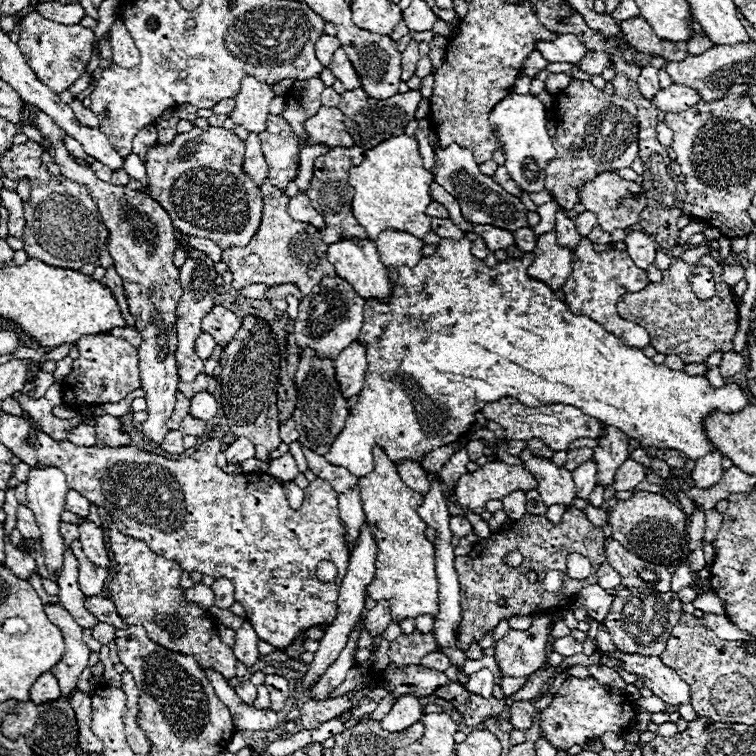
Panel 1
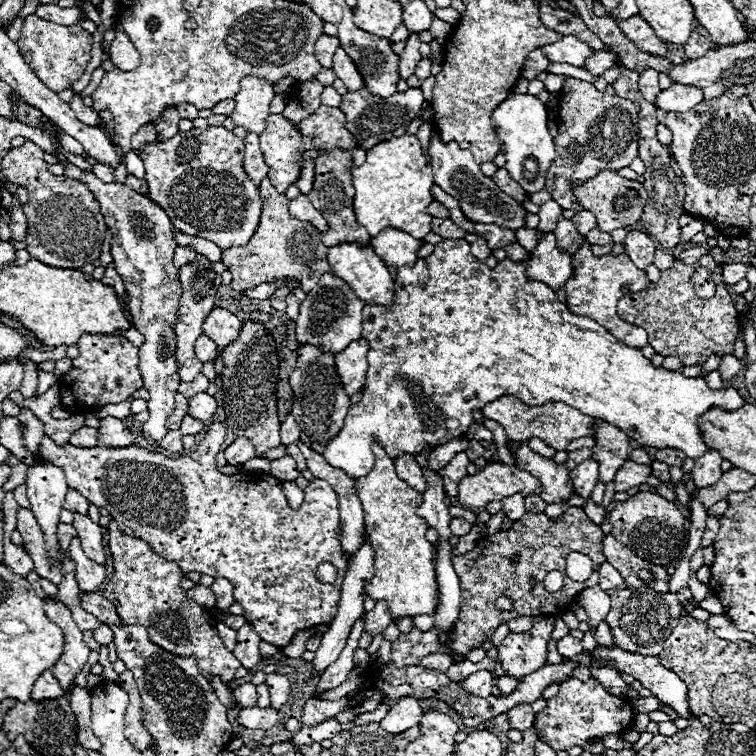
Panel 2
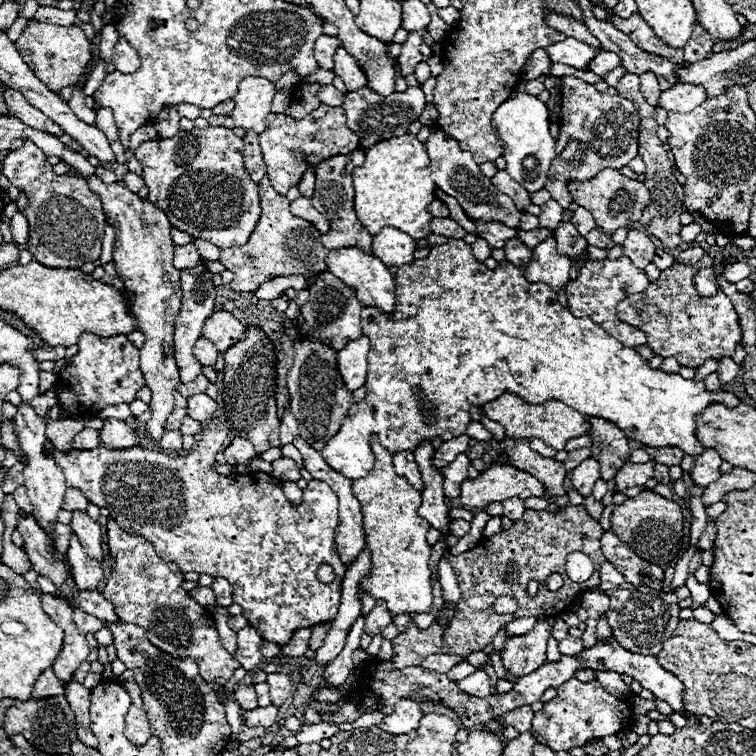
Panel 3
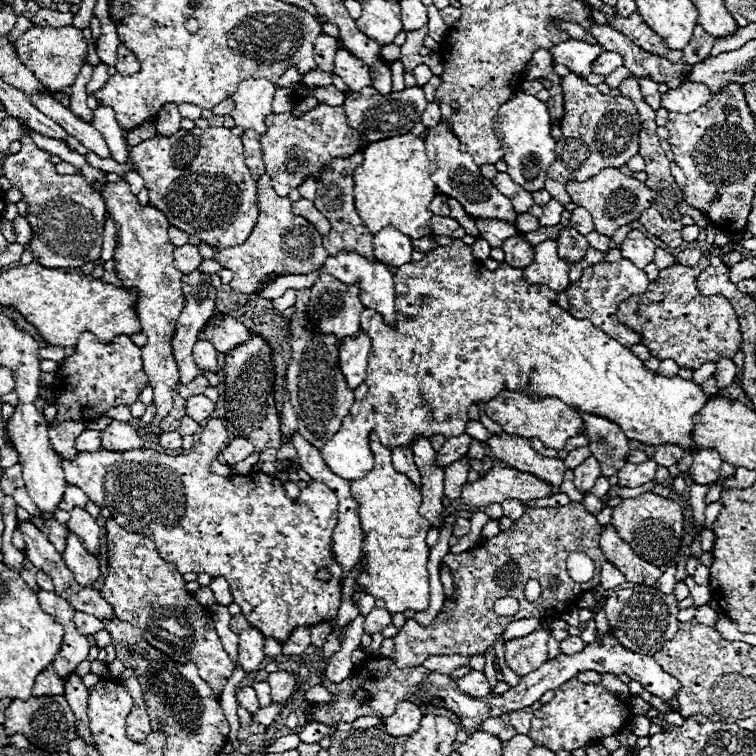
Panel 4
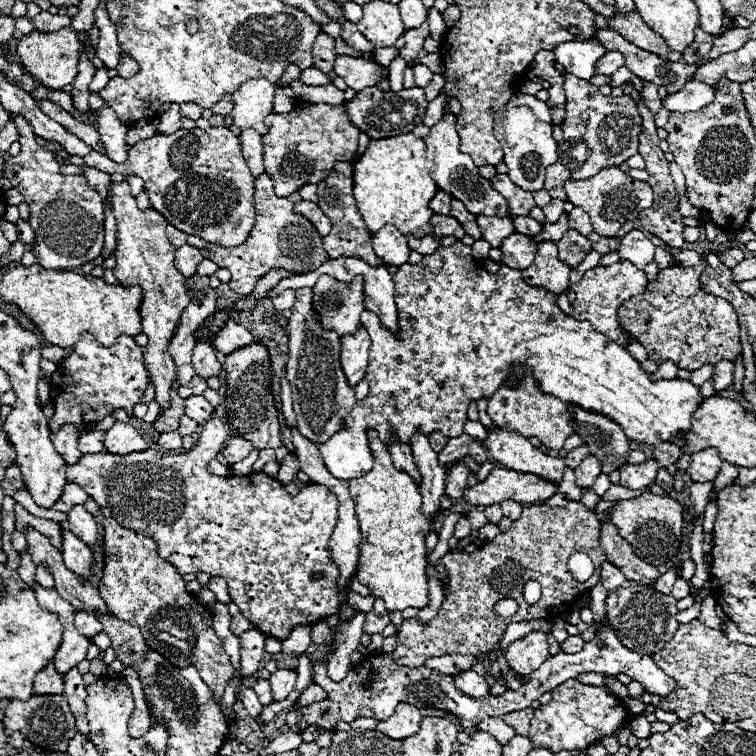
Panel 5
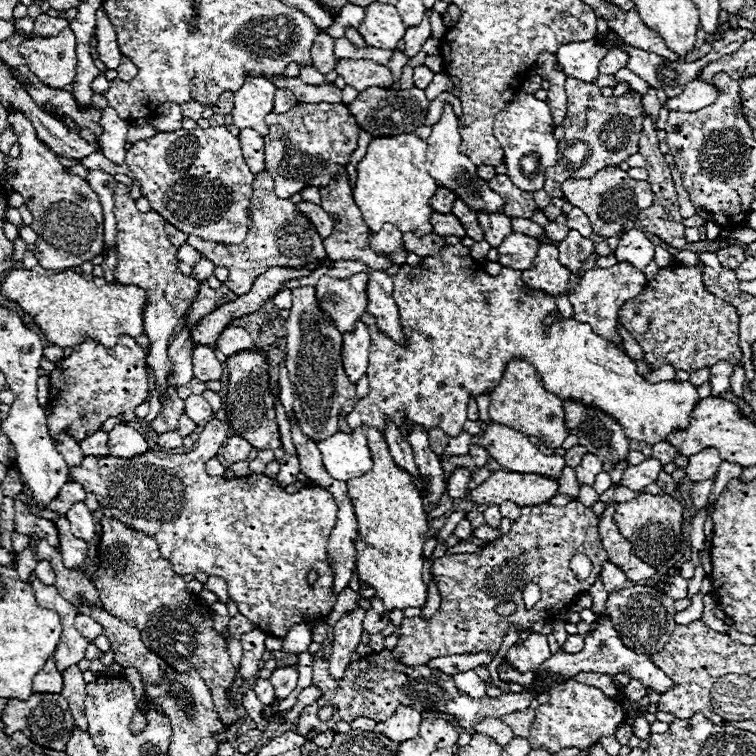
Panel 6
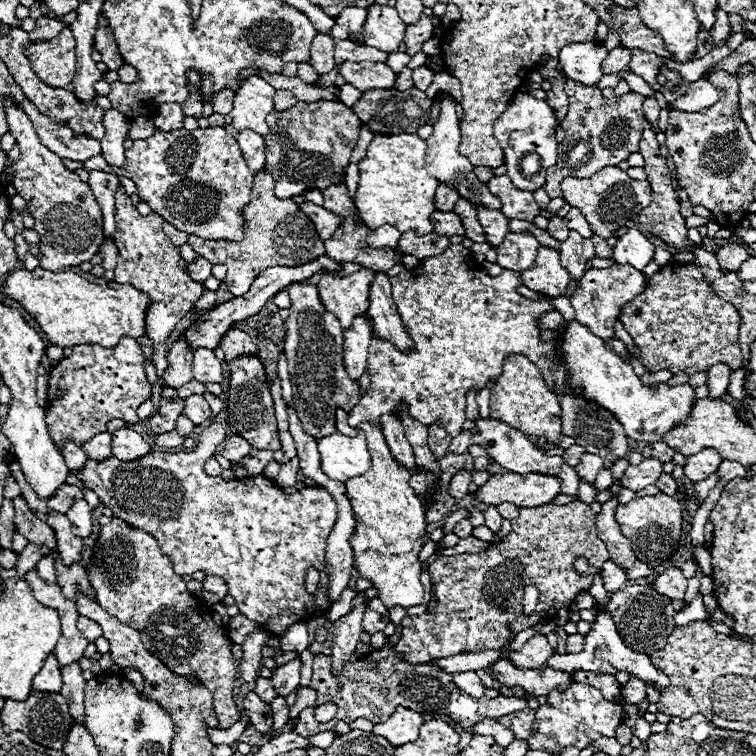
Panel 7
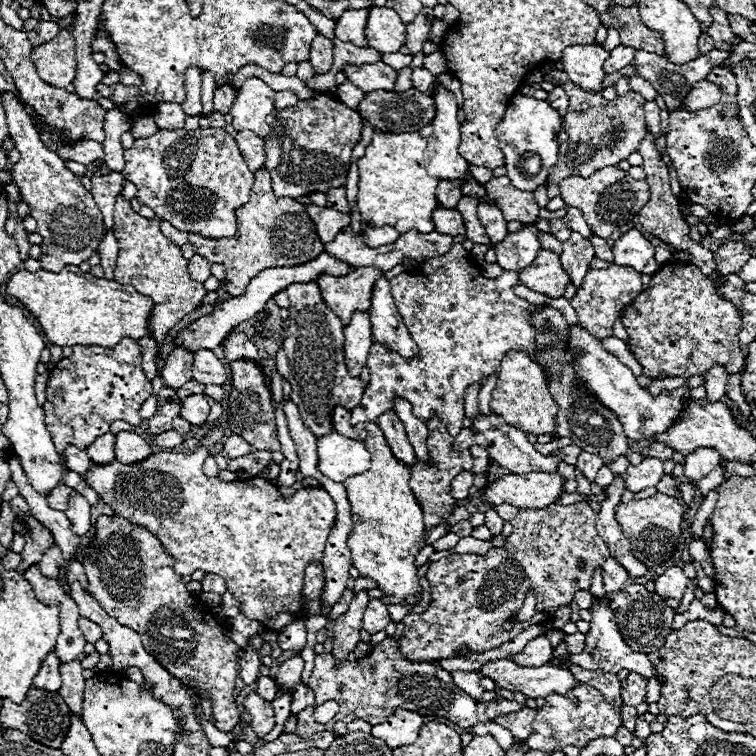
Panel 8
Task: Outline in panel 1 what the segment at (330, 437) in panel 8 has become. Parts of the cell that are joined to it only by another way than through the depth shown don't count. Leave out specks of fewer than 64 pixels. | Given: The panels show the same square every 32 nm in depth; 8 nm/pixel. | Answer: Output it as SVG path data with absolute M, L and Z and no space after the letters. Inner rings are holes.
M462 238L462 240L442 240L438 244L436 254L422 258L418 262L418 266L408 268L408 266L400 266L398 268L398 280L392 288L390 298L386 300L368 300L364 306L364 324L360 330L360 338L358 342L366 346L366 360L368 360L368 370L364 376L364 386L358 394L358 402L352 408L352 412L348 414L348 422L344 426L344 430L338 434L338 438L332 442L330 452L324 456L328 458L328 462L332 462L334 466L344 466L346 470L352 470L352 474L366 476L374 470L374 458L372 458L372 448L380 446L388 458L398 466L400 460L418 460L424 454L428 454L434 448L440 446L448 446L452 442L456 442L458 438L462 438L470 426L476 420L476 412L480 412L484 408L486 402L496 402L504 396L512 396L516 398L520 404L530 406L530 408L540 408L546 404L566 404L566 406L576 406L580 410L584 410L584 414L598 418L600 422L608 424L608 426L616 426L618 430L622 430L626 436L634 438L640 442L642 448L654 446L654 448L670 448L670 450L680 450L684 454L688 454L688 458L696 460L702 458L704 454L716 450L712 446L712 442L706 436L704 430L704 418L712 412L712 410L722 410L726 414L732 412L740 412L750 404L750 398L744 394L744 390L738 384L726 384L722 388L712 388L710 382L706 380L706 376L690 376L684 370L672 370L664 364L654 364L650 358L644 356L644 352L640 348L630 348L626 344L622 344L616 336L608 334L600 324L592 322L586 316L576 316L570 312L570 308L560 302L554 294L554 290L550 290L544 282L538 282L534 278L528 276L528 268L534 260L534 252L524 252L518 258L506 258L504 262L498 262L496 266L488 268L480 258L476 258L470 252L470 240Z

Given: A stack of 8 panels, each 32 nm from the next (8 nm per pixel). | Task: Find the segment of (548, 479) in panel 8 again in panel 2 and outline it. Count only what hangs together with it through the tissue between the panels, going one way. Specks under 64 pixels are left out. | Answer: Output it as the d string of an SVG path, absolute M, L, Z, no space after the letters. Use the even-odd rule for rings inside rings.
M490 462L478 474L464 476L458 484L458 502L466 508L484 508L492 500L504 500L512 494L538 494L540 482L518 466Z

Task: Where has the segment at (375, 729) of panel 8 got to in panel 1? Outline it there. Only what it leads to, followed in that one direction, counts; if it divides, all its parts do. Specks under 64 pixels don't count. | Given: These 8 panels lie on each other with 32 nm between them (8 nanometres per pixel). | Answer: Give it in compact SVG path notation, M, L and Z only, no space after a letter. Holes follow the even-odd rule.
M404 694L394 702L392 710L382 718L382 728L388 732L400 732L418 722L420 718L422 718L422 706L418 698L412 694Z

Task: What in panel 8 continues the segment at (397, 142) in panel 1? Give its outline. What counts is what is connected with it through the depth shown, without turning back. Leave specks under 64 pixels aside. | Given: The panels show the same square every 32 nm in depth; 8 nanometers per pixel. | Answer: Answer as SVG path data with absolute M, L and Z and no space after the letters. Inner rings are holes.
M374 130L374 138L366 148L366 154L358 160L358 212L368 226L392 226L400 234L418 230L428 234L434 230L432 210L436 210L436 186L438 178L428 176L424 168L426 140L418 132L388 134Z

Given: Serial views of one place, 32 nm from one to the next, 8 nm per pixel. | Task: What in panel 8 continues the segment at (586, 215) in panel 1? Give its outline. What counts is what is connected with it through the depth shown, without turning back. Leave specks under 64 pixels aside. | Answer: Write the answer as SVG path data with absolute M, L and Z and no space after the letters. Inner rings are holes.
M570 208L568 214L564 216L564 222L566 222L566 226L568 226L570 230L576 230L576 232L582 234L584 238L590 238L590 236L592 236L592 230L590 230L588 222L584 220L584 216L582 216L582 212L580 212L578 208Z

